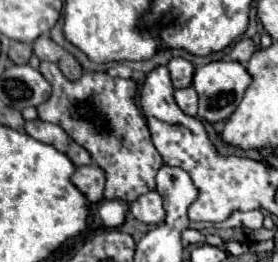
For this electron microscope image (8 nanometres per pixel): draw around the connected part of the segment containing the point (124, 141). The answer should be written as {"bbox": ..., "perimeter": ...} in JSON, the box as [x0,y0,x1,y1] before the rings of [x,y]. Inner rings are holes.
{"bbox":[38,62,162,202],"perimeter":[[[42,62],[40,72],[50,80],[52,96],[38,106],[38,118],[58,124],[74,142],[92,154],[94,162],[106,172],[104,198],[134,202],[138,196],[152,192],[162,156],[150,146],[150,132],[142,130],[142,114],[132,104],[134,80],[112,78],[106,72],[84,72],[80,80],[70,82],[54,62]]]}

